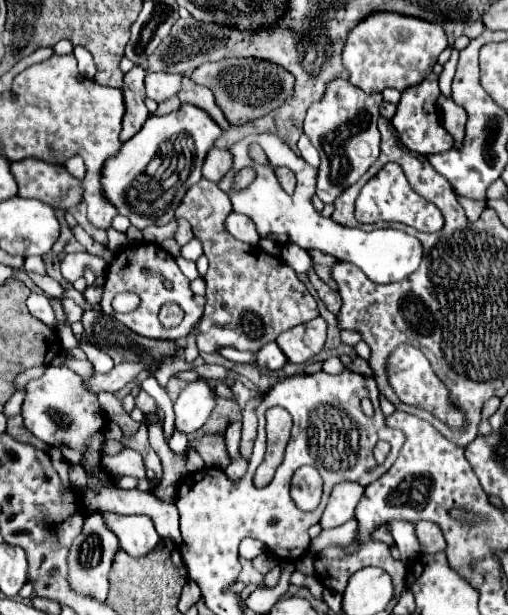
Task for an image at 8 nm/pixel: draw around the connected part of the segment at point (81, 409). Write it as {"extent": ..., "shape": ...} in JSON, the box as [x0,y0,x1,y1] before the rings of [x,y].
{"extent":[21,365,107,465],"shape":[[[49,365],[39,379],[31,379],[25,385],[25,401],[21,407],[21,415],[25,427],[43,443],[61,447],[65,461],[71,465],[81,465],[83,443],[107,423],[107,419],[103,419],[103,409],[97,401],[97,395],[91,395],[83,389],[81,377],[67,367],[55,365]]]}

